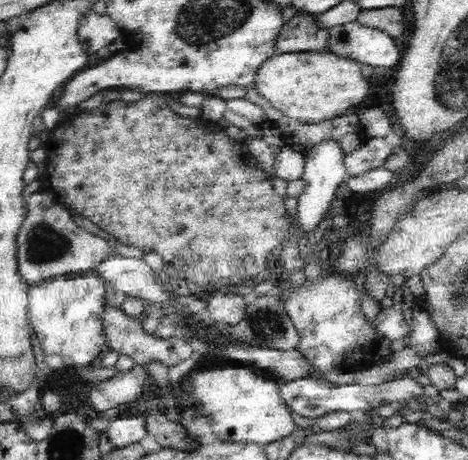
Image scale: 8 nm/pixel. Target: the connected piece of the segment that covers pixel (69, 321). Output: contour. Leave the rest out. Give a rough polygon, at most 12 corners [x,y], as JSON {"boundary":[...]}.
{"boundary":[[81,270],[28,288],[45,352],[84,368],[107,343],[106,283]]}

